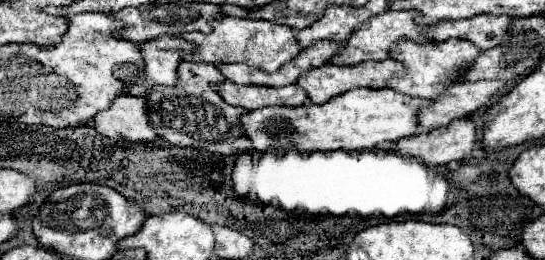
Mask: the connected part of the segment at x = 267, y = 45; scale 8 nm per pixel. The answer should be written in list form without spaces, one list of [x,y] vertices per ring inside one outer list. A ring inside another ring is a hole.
[[[223,18],[221,22],[213,22],[211,34],[201,32],[189,32],[183,38],[189,42],[195,42],[199,48],[197,52],[185,52],[187,60],[193,62],[207,62],[207,64],[235,64],[243,62],[249,66],[255,66],[263,72],[277,72],[285,62],[293,60],[301,54],[301,44],[295,38],[293,28],[273,24],[267,20],[249,20],[249,18]]]

